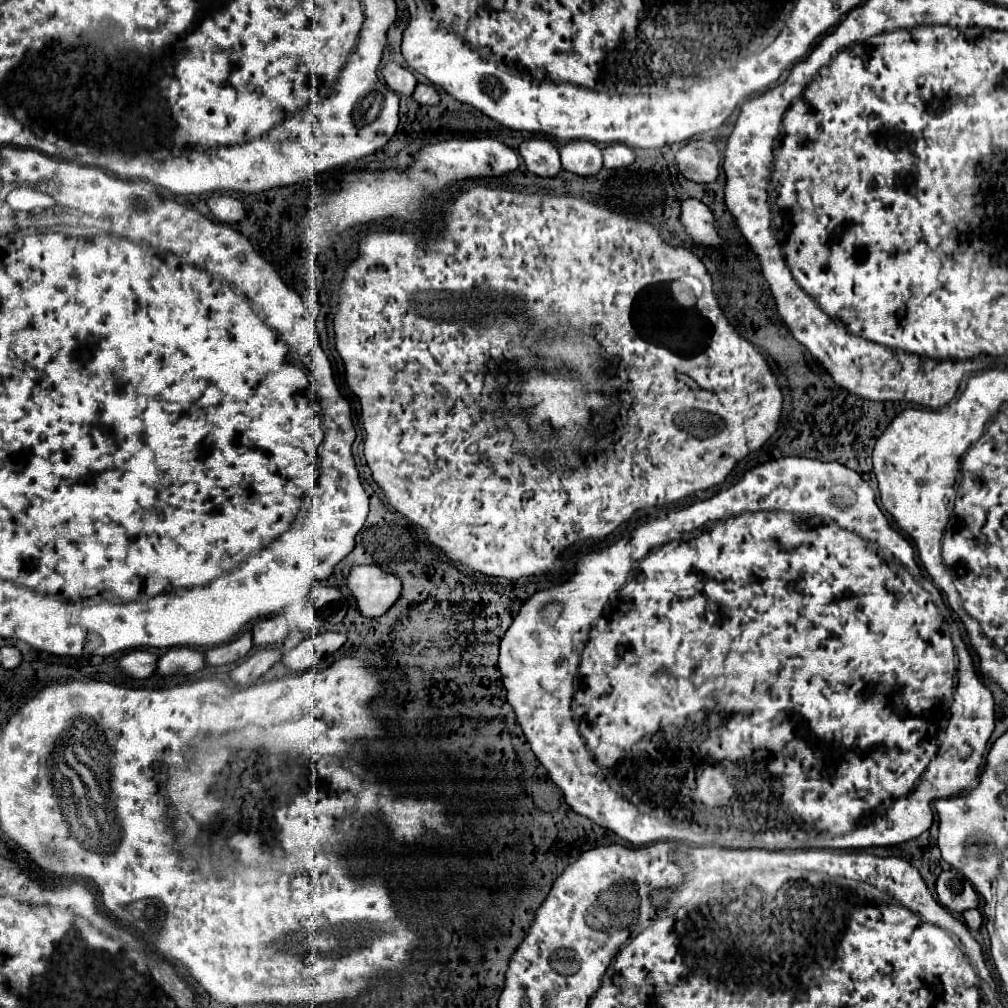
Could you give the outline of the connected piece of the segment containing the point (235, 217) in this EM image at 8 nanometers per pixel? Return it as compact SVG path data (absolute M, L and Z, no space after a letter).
M219 194L219 196L213 196L209 200L209 210L211 214L223 222L223 224L233 224L233 222L241 222L245 218L245 208L243 204L233 198L233 196L227 196L227 194Z

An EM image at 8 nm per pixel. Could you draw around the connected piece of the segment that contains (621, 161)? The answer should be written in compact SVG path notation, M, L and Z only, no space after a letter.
M613 144L603 150L603 164L605 168L623 168L635 162L635 152L629 146Z

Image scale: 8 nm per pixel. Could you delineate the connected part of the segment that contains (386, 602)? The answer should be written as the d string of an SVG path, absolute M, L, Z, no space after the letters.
M379 566L353 568L347 578L347 588L365 618L383 616L401 594L399 578L387 574Z

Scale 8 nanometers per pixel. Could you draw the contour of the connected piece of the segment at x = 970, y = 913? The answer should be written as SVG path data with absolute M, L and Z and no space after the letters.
M967 910L963 912L963 918L965 918L965 924L971 928L971 930L979 930L981 922L983 922L983 916L979 910Z

